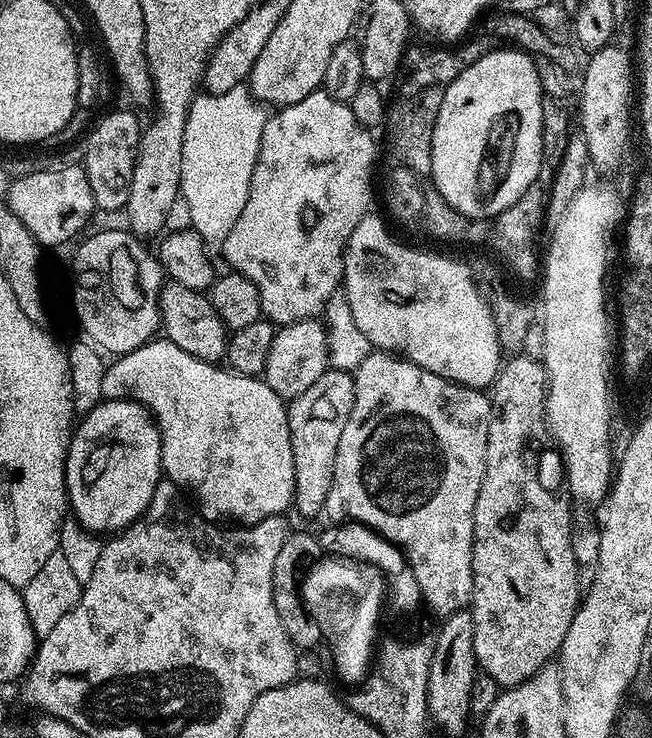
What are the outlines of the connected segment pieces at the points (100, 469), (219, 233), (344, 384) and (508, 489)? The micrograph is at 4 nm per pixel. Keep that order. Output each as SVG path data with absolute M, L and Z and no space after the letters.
M134 400L101 402L94 410L83 413L81 420L84 421L75 425L66 458L64 490L68 494L68 508L76 523L86 532L123 532L143 516L150 506L150 498L154 498L154 490L160 485L160 428L151 411Z
M247 87L222 94L200 94L188 107L186 130L182 138L180 194L190 206L191 229L209 246L223 245L226 234L246 207L250 178L262 142L262 130L269 113Z
M329 367L327 372L322 374L322 378L318 378L318 382L314 382L314 386L309 386L307 390L302 390L302 394L298 394L288 404L288 425L290 426L290 446L294 450L294 501L295 511L300 511L304 516L320 516L326 506L326 498L330 494L330 482L334 482L334 458L338 458L338 441L342 438L342 430L346 430L346 418L350 418L350 410L354 406L354 386L356 385L353 373L342 369Z
M516 356L513 360L505 359L500 366L500 373L496 375L495 384L490 388L490 399L492 401L492 421L490 430L486 434L486 462L484 463L484 477L482 486L478 490L478 498L474 506L474 542L472 543L472 603L470 611L472 614L472 625L474 626L474 654L479 671L483 675L494 678L501 689L512 688L515 684L526 682L542 667L549 663L548 660L559 653L562 642L566 638L566 630L570 630L570 622L574 622L576 610L580 606L582 593L578 586L576 577L576 562L574 550L572 549L572 512L568 509L569 501L562 497L552 497L544 489L540 481L540 447L546 440L546 417L544 414L544 403L548 397L548 373L544 371L543 363L532 356Z

